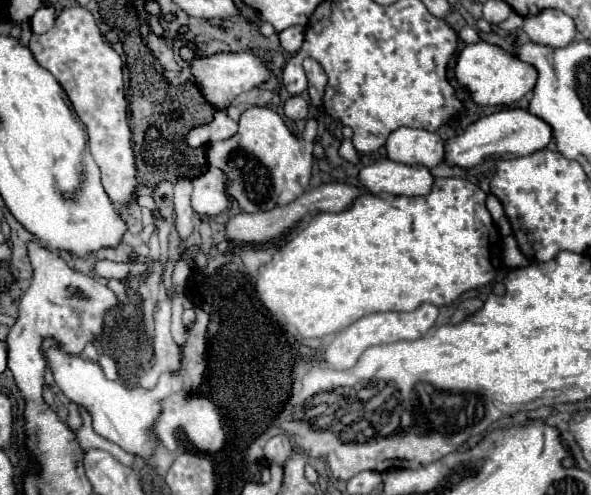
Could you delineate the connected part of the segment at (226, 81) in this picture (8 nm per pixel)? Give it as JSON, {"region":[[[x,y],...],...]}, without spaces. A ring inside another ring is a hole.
{"region":[[[183,44],[179,48],[179,56],[189,64],[191,74],[195,78],[197,88],[203,92],[209,104],[213,104],[217,110],[225,110],[227,106],[233,104],[233,100],[243,94],[245,90],[251,90],[263,82],[269,80],[271,70],[251,52],[239,52],[239,54],[213,54],[213,56],[201,56],[195,48],[189,44]]]}

